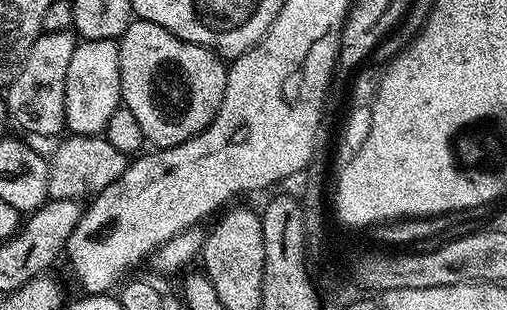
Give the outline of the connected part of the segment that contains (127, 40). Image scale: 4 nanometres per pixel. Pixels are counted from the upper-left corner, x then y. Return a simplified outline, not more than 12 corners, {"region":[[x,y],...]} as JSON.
{"region":[[145,19],[120,36],[120,98],[153,148],[205,131],[228,67]]}

